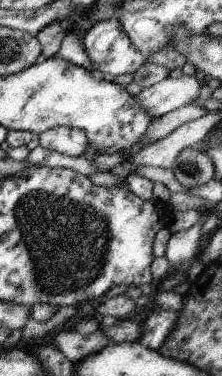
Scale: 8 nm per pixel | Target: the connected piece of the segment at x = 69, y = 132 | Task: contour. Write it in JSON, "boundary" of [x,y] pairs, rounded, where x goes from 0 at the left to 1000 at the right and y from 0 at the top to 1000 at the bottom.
{"boundary":[[[239,338],[176,359],[176,391],[257,402],[302,418],[374,418],[401,375],[383,348],[347,338]]]}

